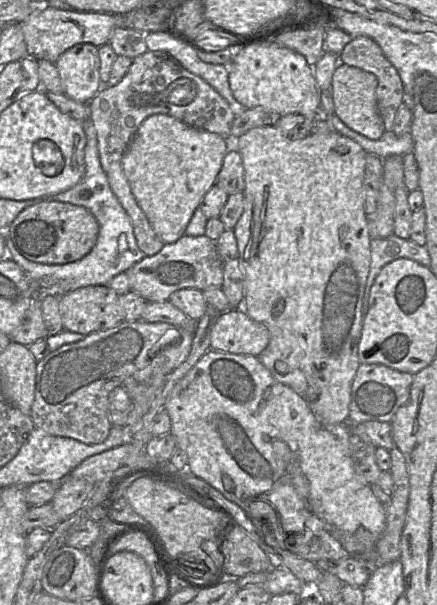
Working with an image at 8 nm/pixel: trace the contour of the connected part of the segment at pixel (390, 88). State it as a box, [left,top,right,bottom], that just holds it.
[339,36,404,131]

